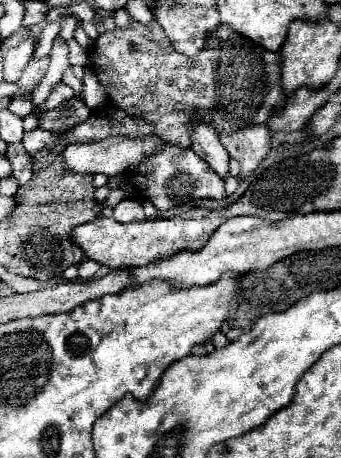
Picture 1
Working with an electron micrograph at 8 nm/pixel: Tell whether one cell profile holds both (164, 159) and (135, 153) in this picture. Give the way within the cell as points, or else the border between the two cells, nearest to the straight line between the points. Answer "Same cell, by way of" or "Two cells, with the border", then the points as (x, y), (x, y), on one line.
Two cells, with the border (109, 177), (121, 175), (129, 170), (131, 166), (141, 164), (145, 158), (150, 156), (150, 153), (158, 152), (158, 149), (161, 148), (161, 142)

